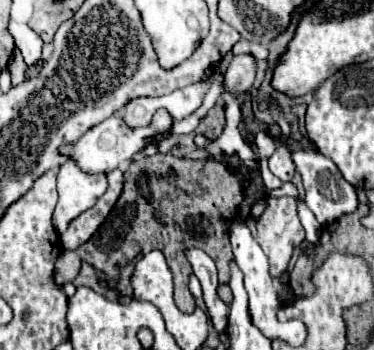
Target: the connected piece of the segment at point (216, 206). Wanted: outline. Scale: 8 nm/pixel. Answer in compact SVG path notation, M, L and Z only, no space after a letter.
M160 153L152 157L136 157L124 173L124 191L118 197L116 207L88 241L86 261L114 281L118 277L116 265L126 265L140 253L162 249L174 273L176 305L194 307L192 293L188 291L192 267L184 257L184 249L204 249L218 265L220 283L228 283L228 261L232 261L228 229L242 199L244 193L240 181L220 161L192 161Z

